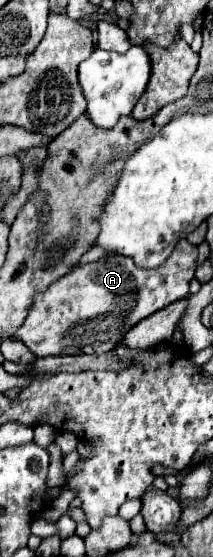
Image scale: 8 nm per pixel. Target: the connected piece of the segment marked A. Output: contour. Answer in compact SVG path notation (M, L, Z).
M180 239L172 255L156 269L140 269L124 255L106 255L100 261L80 265L70 275L54 281L44 293L36 295L34 309L16 331L16 337L36 357L62 355L66 349L68 355L112 351L138 321L188 295L197 257L197 246Z

